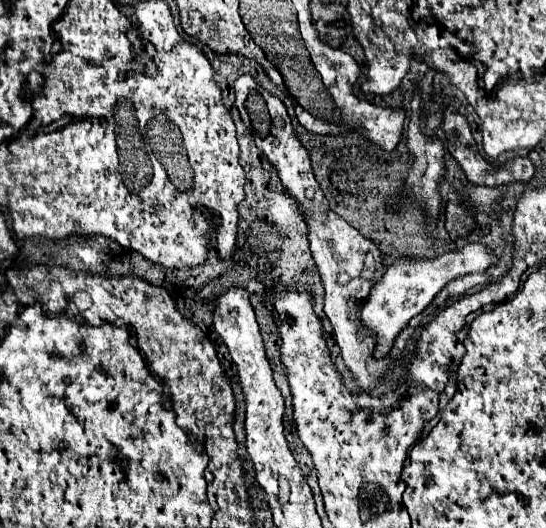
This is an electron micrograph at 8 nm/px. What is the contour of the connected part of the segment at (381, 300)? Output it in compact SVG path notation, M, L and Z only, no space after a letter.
M469 243L461 251L443 253L433 259L415 259L415 257L399 257L383 275L383 279L373 287L369 299L363 303L361 309L361 321L365 329L375 331L377 335L377 347L375 357L385 357L389 349L393 347L395 337L401 329L405 329L405 321L419 315L433 297L455 277L467 275L467 273L483 273L491 263L497 259L487 253L487 249L481 243Z

